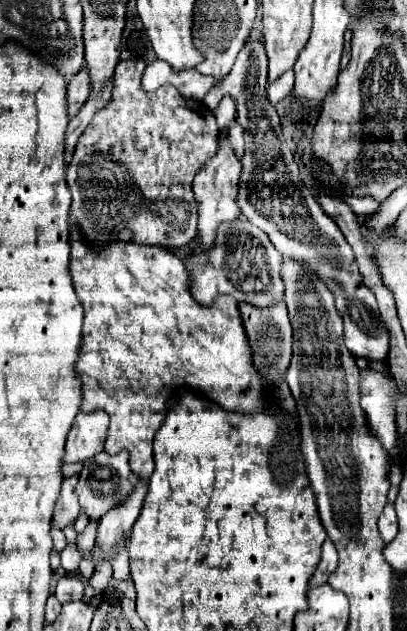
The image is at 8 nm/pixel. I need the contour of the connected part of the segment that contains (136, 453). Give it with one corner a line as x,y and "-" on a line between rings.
76,223
70,227
70,241
70,275
76,295
84,305
82,349
76,363
76,375
82,381
80,409
104,409
110,415
110,427
104,443
106,453
114,455
128,449
130,469
142,479
148,479
154,469
152,439
166,417
168,399
180,385
190,385
194,391
200,391
228,411
248,413
264,407
264,387
252,365
252,353
234,297
218,295
210,305
200,305
190,295
190,275
184,261
172,249
118,241
94,251
86,239
82,239
82,229

